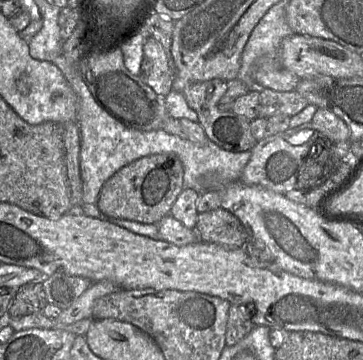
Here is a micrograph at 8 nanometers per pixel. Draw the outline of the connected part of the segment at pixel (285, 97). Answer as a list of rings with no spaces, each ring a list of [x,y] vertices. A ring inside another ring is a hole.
[[[263,88],[260,92],[258,117],[269,118],[276,114],[292,117],[301,112],[308,104],[308,101],[296,90],[282,92]]]

